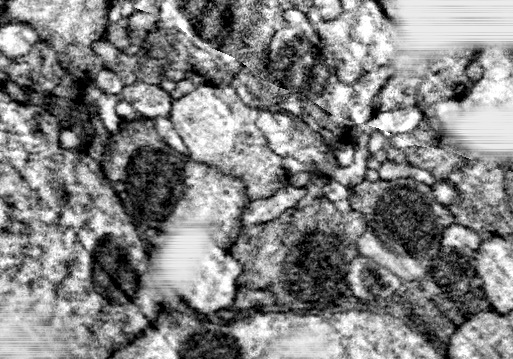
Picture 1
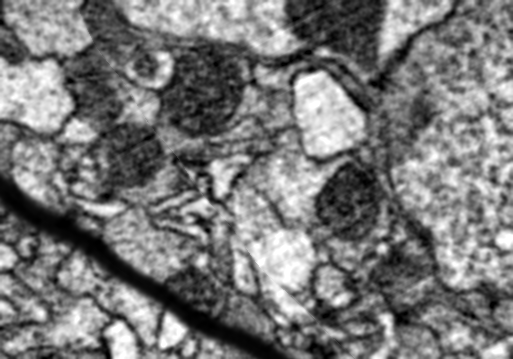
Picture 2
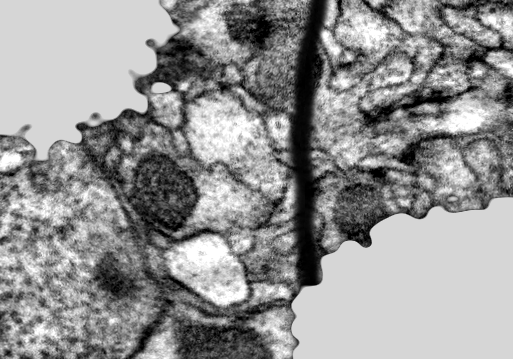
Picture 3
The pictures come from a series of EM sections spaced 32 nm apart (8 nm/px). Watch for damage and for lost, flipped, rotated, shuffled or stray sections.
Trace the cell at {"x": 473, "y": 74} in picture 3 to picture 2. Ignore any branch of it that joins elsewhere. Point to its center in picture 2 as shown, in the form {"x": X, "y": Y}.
{"x": 26, "y": 245}

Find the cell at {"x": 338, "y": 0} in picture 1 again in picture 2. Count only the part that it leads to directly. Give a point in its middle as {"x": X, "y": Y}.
{"x": 173, "y": 326}

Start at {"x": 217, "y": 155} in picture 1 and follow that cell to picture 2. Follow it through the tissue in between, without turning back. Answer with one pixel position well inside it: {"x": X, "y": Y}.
{"x": 285, "y": 259}

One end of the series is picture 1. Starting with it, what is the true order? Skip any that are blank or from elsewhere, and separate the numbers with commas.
1, 3, 2

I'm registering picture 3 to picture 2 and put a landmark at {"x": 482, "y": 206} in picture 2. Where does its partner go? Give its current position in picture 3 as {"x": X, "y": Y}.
{"x": 30, "y": 188}

